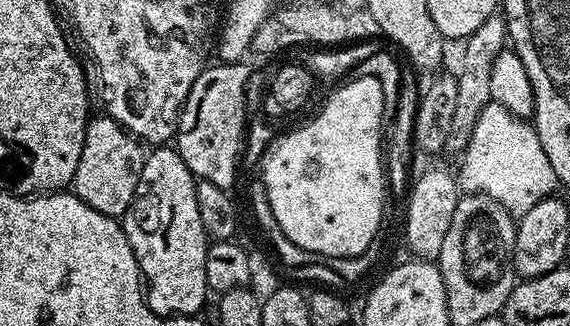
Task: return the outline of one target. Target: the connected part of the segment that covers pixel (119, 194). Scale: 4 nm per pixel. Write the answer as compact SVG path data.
M107 116L99 117L93 117L84 129L82 160L78 160L78 172L74 172L71 189L83 202L90 204L94 212L120 220L130 208L134 192L138 192L146 150L115 120Z

